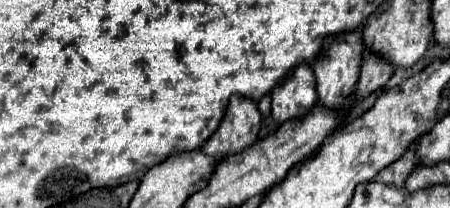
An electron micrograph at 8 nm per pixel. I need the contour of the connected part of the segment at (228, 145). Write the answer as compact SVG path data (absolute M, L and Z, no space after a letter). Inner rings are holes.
M230 97L224 121L204 145L202 151L210 157L214 155L230 155L248 149L254 141L258 141L260 133L260 111L254 101L246 97Z

